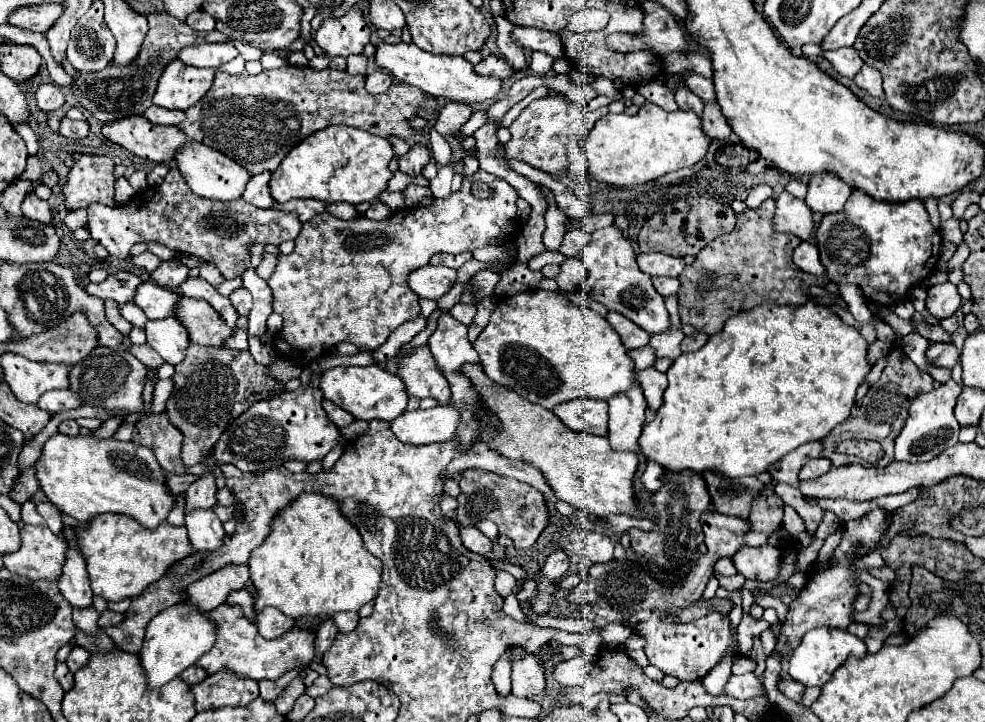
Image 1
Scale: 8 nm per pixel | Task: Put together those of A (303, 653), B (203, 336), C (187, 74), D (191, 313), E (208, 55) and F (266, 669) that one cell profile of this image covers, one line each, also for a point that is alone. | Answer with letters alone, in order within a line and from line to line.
A F
B D
C
E

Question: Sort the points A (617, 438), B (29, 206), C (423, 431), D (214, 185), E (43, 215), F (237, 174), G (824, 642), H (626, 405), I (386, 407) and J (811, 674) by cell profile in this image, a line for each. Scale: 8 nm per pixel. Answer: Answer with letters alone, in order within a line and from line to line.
A H
B E
C
D F
G J
I

